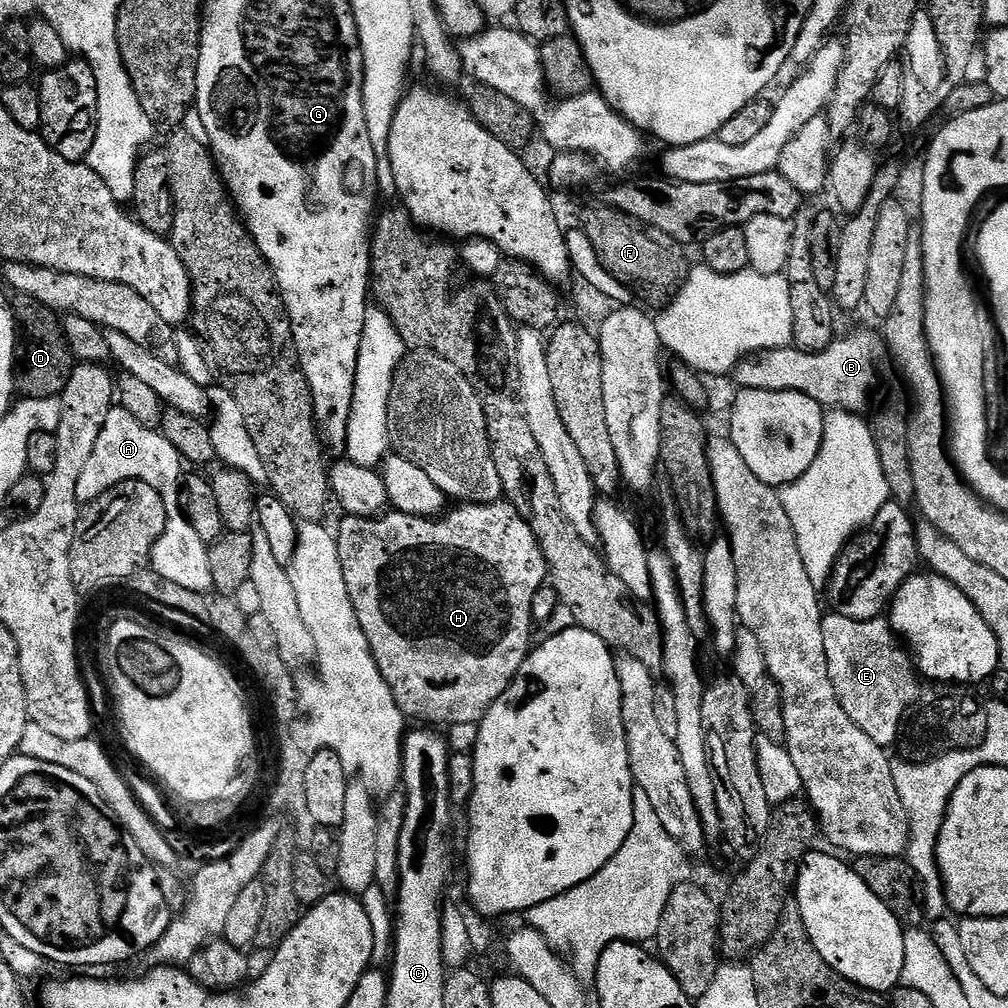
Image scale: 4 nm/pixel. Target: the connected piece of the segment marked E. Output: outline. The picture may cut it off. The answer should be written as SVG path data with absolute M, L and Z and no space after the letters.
M828 614L820 621L822 642L826 652L830 690L850 722L880 748L895 745L904 718L904 672L913 671L914 661L902 647L887 619L851 620Z

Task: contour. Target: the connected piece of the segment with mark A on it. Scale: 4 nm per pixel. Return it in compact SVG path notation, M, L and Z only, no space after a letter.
M113 406L107 412L102 431L98 434L98 446L94 446L94 454L90 454L82 475L78 477L76 498L81 502L97 500L103 492L124 480L141 480L154 486L164 500L167 522L166 530L152 550L149 560L151 571L161 576L162 580L182 586L185 590L208 594L213 591L208 546L183 516L179 495L182 480L180 464L182 458L178 450L166 442L163 434L140 425L126 410Z

